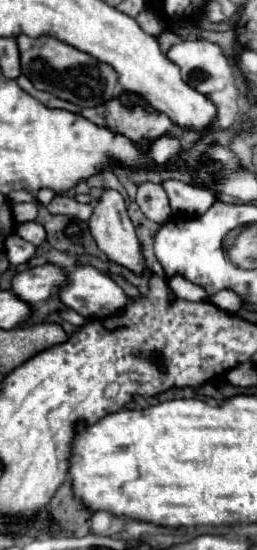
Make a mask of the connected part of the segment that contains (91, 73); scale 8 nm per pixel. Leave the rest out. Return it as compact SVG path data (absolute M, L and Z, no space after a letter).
M25 34L17 36L21 52L21 72L33 82L37 90L45 90L61 100L77 104L79 108L95 108L119 94L117 72L93 56L61 42L55 38L29 38Z

